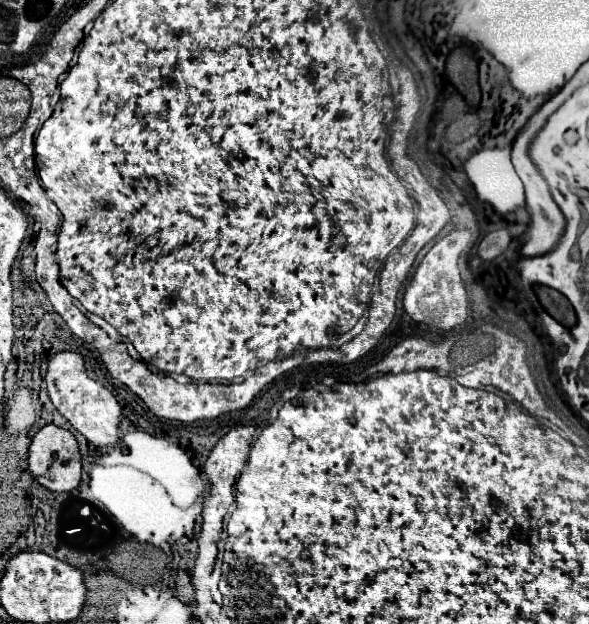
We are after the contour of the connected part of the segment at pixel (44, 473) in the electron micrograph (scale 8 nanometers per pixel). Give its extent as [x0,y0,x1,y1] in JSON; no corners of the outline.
[28,424,82,492]

